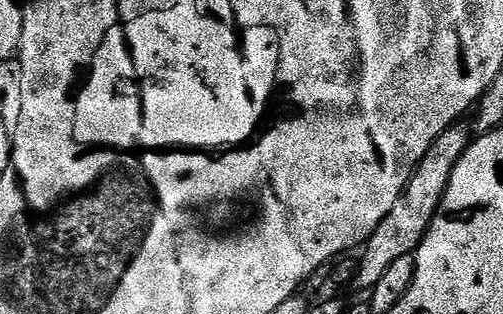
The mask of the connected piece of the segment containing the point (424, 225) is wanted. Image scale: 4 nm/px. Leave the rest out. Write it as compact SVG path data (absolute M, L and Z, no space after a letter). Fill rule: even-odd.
M454 124L447 127L443 136L439 136L439 140L435 140L435 144L427 148L427 156L419 160L407 188L399 196L399 200L395 200L395 208L387 212L383 224L375 228L375 232L365 243L359 254L356 288L365 290L364 292L372 291L373 286L379 284L379 279L386 274L387 268L391 268L394 260L399 260L399 256L416 255L419 244L423 236L427 236L431 228L431 220L437 214L439 204L447 192L451 172L455 172L455 164L459 164L463 152L469 147L471 130L469 134L468 128L461 125L465 124Z

